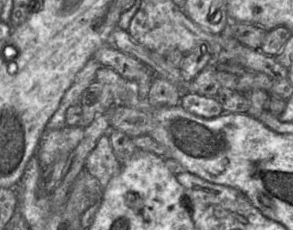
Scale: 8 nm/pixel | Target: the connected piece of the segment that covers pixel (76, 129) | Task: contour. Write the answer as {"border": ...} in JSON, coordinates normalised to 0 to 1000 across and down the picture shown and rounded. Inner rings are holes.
{"border":[[[225,543],[208,561],[154,561],[123,657],[143,743],[208,678],[239,678],[283,583],[283,548]]]}

